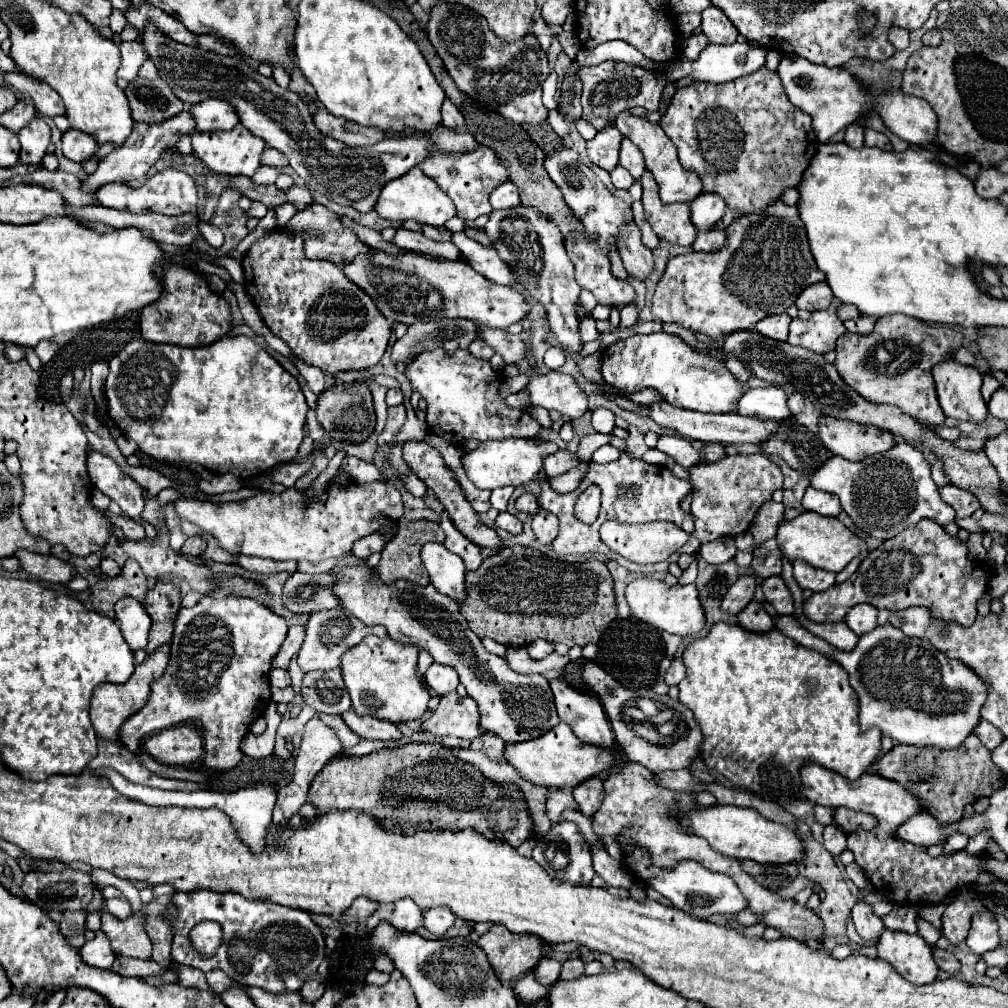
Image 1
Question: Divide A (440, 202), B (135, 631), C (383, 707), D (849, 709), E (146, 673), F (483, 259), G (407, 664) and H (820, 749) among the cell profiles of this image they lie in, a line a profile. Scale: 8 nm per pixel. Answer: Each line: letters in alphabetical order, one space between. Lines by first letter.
A
B
C G
D H
E
F

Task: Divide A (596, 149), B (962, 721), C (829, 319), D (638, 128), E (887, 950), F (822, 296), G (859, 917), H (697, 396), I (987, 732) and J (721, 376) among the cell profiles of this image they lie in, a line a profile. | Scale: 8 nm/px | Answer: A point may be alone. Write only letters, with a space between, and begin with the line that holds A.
A
B
C
D
E
F
G
H J
I

